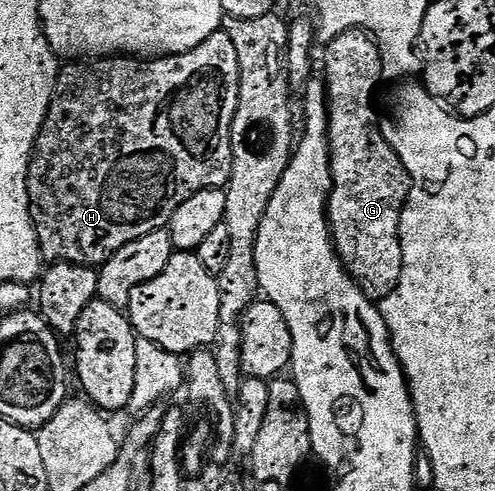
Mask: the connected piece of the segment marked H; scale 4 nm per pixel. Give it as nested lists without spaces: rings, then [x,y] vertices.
[[[223,29],[216,31],[210,37],[206,37],[206,41],[202,41],[202,45],[198,45],[194,49],[190,49],[181,55],[167,55],[164,59],[142,59],[139,57],[101,57],[91,61],[72,61],[67,65],[59,68],[56,76],[57,92],[52,97],[52,104],[48,107],[48,112],[44,118],[42,129],[36,138],[36,144],[32,150],[32,160],[28,166],[28,196],[32,202],[32,224],[36,226],[36,236],[40,242],[41,256],[49,264],[53,263],[82,263],[86,267],[99,268],[110,257],[114,257],[114,253],[118,253],[118,249],[122,249],[126,245],[130,245],[130,241],[138,241],[138,237],[146,237],[146,233],[154,233],[155,231],[163,231],[167,228],[168,223],[174,217],[174,213],[178,213],[178,205],[182,205],[182,201],[189,199],[194,193],[198,193],[202,189],[210,189],[218,187],[227,188],[230,181],[230,173],[232,172],[232,122],[236,116],[238,109],[238,97],[240,96],[240,70],[238,69],[238,52],[234,49],[234,41],[230,41],[230,33],[226,33]]]

